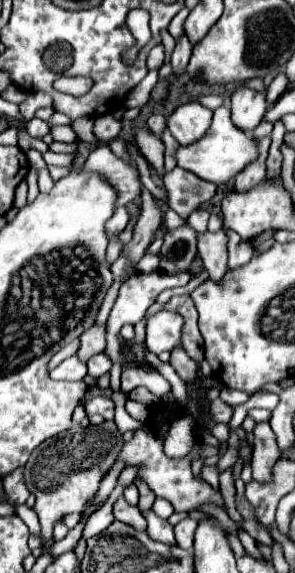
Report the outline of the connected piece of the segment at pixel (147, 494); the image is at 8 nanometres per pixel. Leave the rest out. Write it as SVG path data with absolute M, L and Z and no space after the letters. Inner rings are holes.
M136 478L133 482L139 490L139 510L141 512L144 512L151 509L156 499L155 494L149 489L149 487L144 481L141 481L141 479Z

